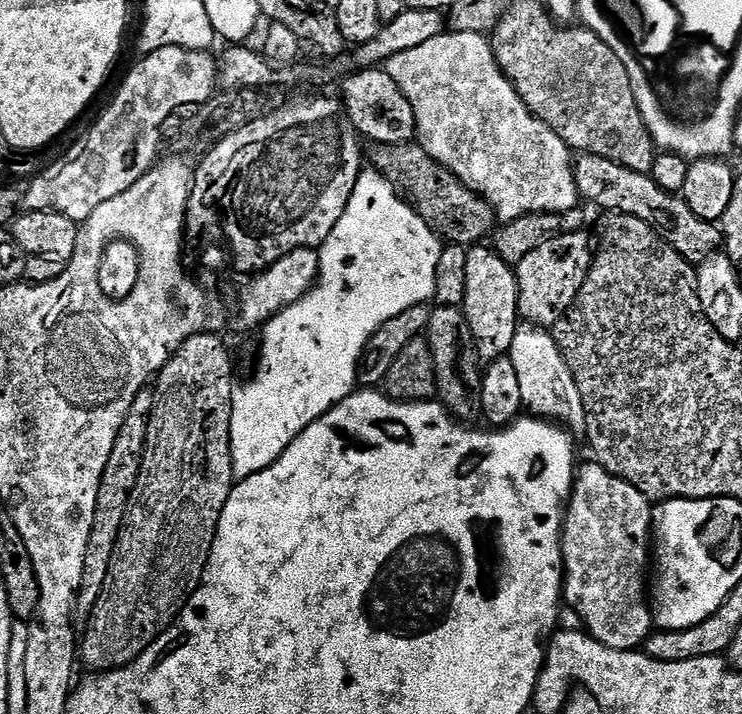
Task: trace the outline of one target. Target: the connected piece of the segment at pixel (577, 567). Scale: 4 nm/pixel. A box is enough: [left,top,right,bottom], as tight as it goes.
[560,462,654,652]

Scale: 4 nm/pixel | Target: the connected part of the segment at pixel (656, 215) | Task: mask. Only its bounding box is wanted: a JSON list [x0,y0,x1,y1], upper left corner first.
[572,154,721,262]

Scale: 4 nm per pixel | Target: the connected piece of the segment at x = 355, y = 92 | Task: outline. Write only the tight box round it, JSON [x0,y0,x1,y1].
[342,68,416,144]

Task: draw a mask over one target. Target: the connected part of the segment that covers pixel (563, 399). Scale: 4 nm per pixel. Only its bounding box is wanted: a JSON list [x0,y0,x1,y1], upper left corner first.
[510,326,588,433]

